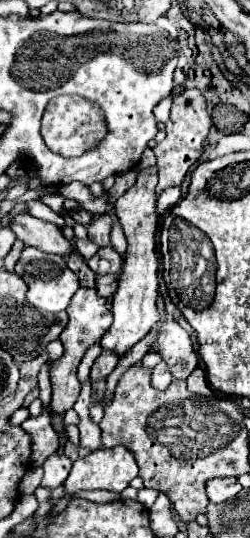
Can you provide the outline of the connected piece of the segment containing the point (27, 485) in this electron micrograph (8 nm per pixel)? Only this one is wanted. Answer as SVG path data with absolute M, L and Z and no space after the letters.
M37 467L29 471L32 472L26 472L19 485L18 491L20 495L33 494L36 488L40 486L44 473L42 467Z

